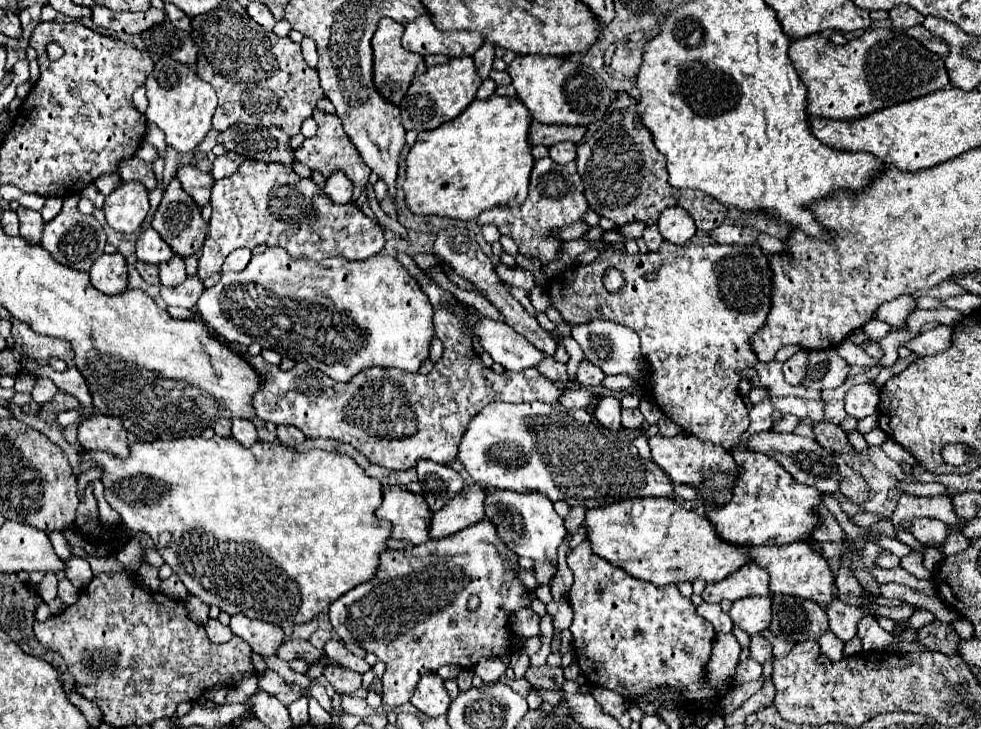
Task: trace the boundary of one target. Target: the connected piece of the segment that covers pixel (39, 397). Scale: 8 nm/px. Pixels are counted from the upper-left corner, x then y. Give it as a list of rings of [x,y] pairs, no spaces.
[[[37,379],[35,387],[31,391],[31,397],[39,407],[43,407],[43,403],[51,401],[55,397],[55,393],[57,393],[57,387],[53,385],[51,379]]]

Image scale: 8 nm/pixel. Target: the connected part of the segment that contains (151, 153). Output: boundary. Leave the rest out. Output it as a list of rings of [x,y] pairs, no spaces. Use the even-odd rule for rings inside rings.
[[[143,141],[143,145],[139,145],[139,153],[135,153],[139,159],[143,159],[143,161],[147,161],[147,163],[155,163],[157,159],[159,159],[159,153],[157,153],[157,149],[151,145],[151,143],[147,143],[147,141]]]

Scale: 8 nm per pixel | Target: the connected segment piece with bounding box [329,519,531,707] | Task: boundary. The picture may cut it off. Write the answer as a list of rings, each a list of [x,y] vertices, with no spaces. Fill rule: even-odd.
[[[483,519],[445,539],[429,539],[423,545],[405,551],[385,549],[379,557],[381,561],[373,579],[353,587],[329,607],[331,625],[337,637],[343,643],[357,643],[365,651],[375,653],[387,665],[387,671],[381,679],[385,705],[399,707],[409,703],[419,677],[423,677],[423,673],[437,673],[441,665],[471,669],[477,665],[477,661],[511,653],[509,617],[513,611],[531,605],[531,601],[527,599],[527,587],[511,569],[503,565],[505,557],[517,563],[517,557],[497,537],[495,525]],[[473,593],[481,599],[477,611],[467,609],[467,599]]]

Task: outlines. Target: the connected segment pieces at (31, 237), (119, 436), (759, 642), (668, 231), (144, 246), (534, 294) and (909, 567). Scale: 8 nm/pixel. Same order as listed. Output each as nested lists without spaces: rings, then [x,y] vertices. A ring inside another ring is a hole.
[[[25,207],[17,209],[19,215],[19,233],[27,243],[39,243],[43,233],[43,219],[39,211],[31,211]]]
[[[95,413],[79,423],[77,439],[81,447],[87,451],[107,451],[117,457],[127,457],[129,451],[129,433],[123,429],[121,421],[115,417],[107,417]]]
[[[759,633],[751,637],[749,649],[751,649],[751,659],[755,659],[757,663],[765,663],[767,659],[771,659],[771,643]]]
[[[681,207],[665,209],[659,217],[657,227],[659,227],[663,239],[671,241],[675,245],[685,245],[697,231],[691,215]]]
[[[147,229],[139,235],[139,239],[135,243],[135,255],[139,261],[159,265],[159,263],[167,261],[169,257],[173,257],[173,251],[169,245],[165,245],[165,241],[159,237],[159,233],[155,229]]]
[[[535,286],[530,291],[529,299],[536,311],[545,312],[550,305],[548,293],[539,286]]]
[[[913,551],[913,553],[909,553],[907,557],[901,557],[901,563],[899,563],[905,571],[909,571],[909,573],[913,573],[915,577],[919,577],[919,579],[931,579],[931,573],[925,569],[925,565],[923,565],[923,555],[919,553],[919,551]]]

